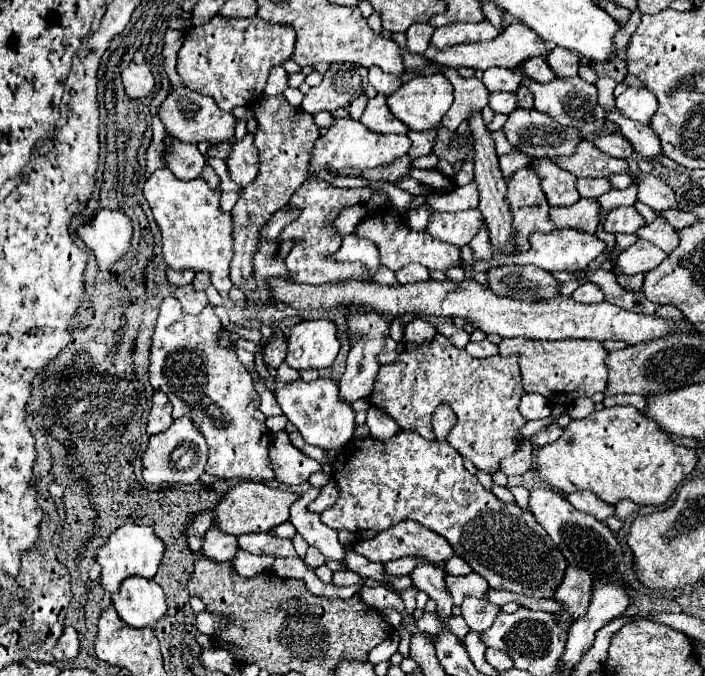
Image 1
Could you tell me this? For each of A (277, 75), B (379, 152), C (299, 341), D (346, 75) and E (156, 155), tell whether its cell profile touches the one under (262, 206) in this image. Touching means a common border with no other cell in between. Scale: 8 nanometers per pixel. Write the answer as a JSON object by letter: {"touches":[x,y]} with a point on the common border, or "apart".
{"A":{"touches":[273,95]},"B":{"touches":[310,156]},"C":"apart","D":{"touches":[306,111]},"E":"apart"}

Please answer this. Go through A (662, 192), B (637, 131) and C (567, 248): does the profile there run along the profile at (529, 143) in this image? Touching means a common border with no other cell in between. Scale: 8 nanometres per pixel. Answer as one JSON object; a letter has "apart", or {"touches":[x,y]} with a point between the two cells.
{"A":"apart","B":"apart","C":"apart"}

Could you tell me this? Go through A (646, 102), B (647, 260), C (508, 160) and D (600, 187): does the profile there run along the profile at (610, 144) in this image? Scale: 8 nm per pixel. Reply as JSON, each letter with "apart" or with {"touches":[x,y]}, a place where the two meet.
{"A":"apart","B":"apart","C":"apart","D":"apart"}

